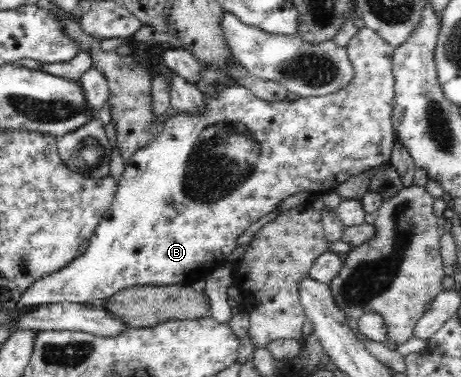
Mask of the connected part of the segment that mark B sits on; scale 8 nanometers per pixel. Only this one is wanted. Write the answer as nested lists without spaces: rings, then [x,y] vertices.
[[[361,27],[355,33],[354,37],[349,39],[345,46],[347,58],[353,68],[353,77],[345,87],[327,93],[321,96],[302,97],[297,100],[283,101],[263,101],[249,89],[243,86],[230,85],[222,93],[214,96],[205,95],[206,112],[197,116],[189,116],[173,111],[170,118],[162,125],[160,132],[151,140],[149,145],[143,149],[137,150],[133,154],[129,165],[125,167],[125,173],[119,181],[115,197],[111,207],[101,218],[95,233],[88,239],[89,246],[82,255],[77,256],[71,263],[68,263],[63,269],[45,276],[42,280],[36,281],[25,293],[20,294],[20,300],[17,302],[16,309],[25,311],[33,305],[41,303],[63,303],[69,302],[82,304],[89,299],[105,299],[111,297],[113,293],[141,285],[182,285],[190,286],[195,281],[201,281],[208,275],[211,275],[218,267],[226,261],[227,257],[237,249],[239,244],[237,238],[249,229],[253,223],[259,221],[261,217],[279,209],[280,205],[291,195],[308,192],[309,194],[327,194],[336,191],[339,185],[343,184],[349,178],[359,173],[371,170],[377,166],[388,163],[392,156],[395,138],[393,137],[393,128],[390,120],[394,105],[394,75],[392,72],[393,47],[379,38],[379,35],[368,29]]]

